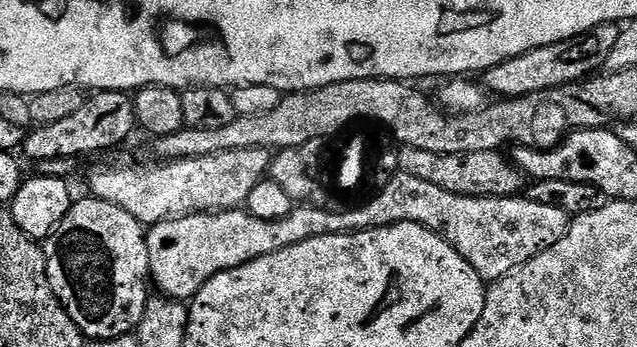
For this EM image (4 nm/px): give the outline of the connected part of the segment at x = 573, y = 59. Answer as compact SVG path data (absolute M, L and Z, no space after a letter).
M615 24L595 26L595 30L587 30L570 40L551 42L551 46L539 46L535 50L527 50L527 54L519 54L507 62L499 62L499 66L491 66L483 73L483 84L494 97L514 100L527 94L539 94L543 90L562 88L568 84L580 84L595 77L604 69L607 58L611 58L611 50L615 50L615 41L619 38L621 28Z

